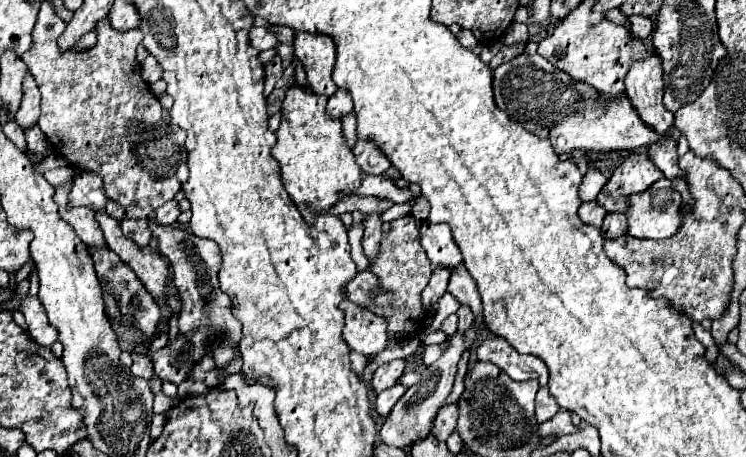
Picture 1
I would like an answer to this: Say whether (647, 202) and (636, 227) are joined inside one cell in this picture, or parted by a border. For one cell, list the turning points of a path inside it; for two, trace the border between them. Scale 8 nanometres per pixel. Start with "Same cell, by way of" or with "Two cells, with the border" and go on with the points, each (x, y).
Same cell, by way of (640, 215)

